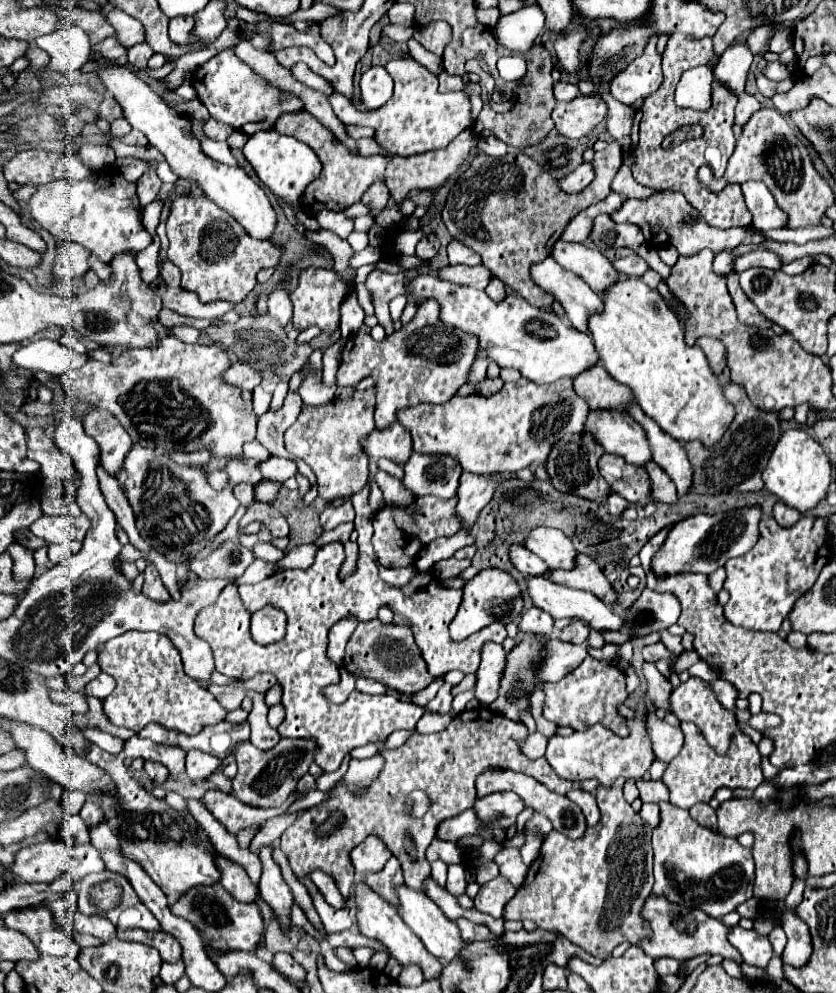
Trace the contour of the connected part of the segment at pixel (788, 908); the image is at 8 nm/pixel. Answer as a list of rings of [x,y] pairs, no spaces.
[[[806,859],[803,869],[805,869],[805,877],[795,877],[802,879],[797,879],[797,881],[793,883],[793,889],[791,889],[789,895],[785,897],[785,901],[783,901],[785,907],[783,907],[783,917],[781,917],[781,927],[783,927],[785,935],[787,935],[787,945],[785,945],[785,951],[783,951],[783,963],[789,963],[789,965],[793,965],[793,967],[801,967],[801,965],[805,965],[805,961],[809,959],[809,953],[811,953],[811,935],[809,935],[809,927],[807,927],[807,925],[797,917],[797,913],[795,913],[797,905],[801,903],[803,889],[805,889],[805,881],[803,881],[803,879],[807,878]]]

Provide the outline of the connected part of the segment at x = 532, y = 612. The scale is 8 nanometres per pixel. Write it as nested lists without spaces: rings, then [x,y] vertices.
[[[535,605],[521,615],[519,629],[525,633],[537,633],[537,635],[551,635],[553,631],[553,617],[545,613],[543,609],[537,609]]]

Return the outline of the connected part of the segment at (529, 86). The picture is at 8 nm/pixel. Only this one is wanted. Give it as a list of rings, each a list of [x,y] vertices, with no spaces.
[[[533,45],[527,53],[529,53],[529,73],[525,73],[525,77],[521,81],[517,81],[517,95],[519,97],[517,97],[515,107],[507,113],[495,113],[490,107],[490,99],[485,99],[483,111],[479,113],[477,121],[473,123],[473,131],[479,137],[495,135],[501,141],[505,141],[507,145],[523,149],[523,147],[541,143],[549,135],[549,131],[555,127],[553,119],[551,119],[551,111],[555,105],[553,79],[551,79],[551,71],[553,71],[551,53],[543,45]]]

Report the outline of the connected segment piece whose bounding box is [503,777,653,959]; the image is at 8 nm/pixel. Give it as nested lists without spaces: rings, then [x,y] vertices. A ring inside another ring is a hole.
[[[619,777],[609,789],[603,785],[595,789],[601,819],[581,839],[566,838],[555,830],[545,837],[539,857],[505,907],[505,921],[531,919],[539,929],[561,933],[599,959],[607,959],[623,941],[639,945],[641,937],[649,935],[639,911],[653,889],[651,827],[623,799],[625,781]]]

